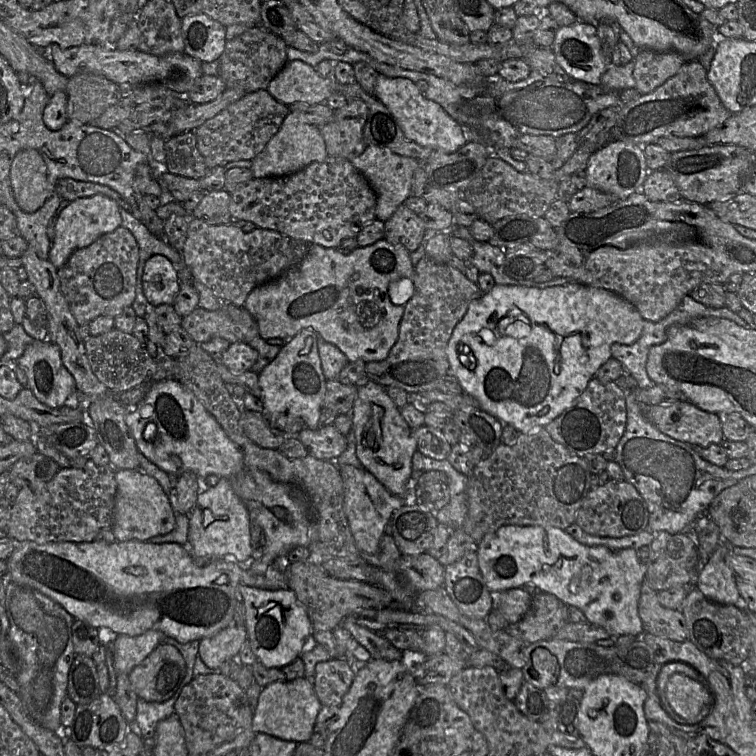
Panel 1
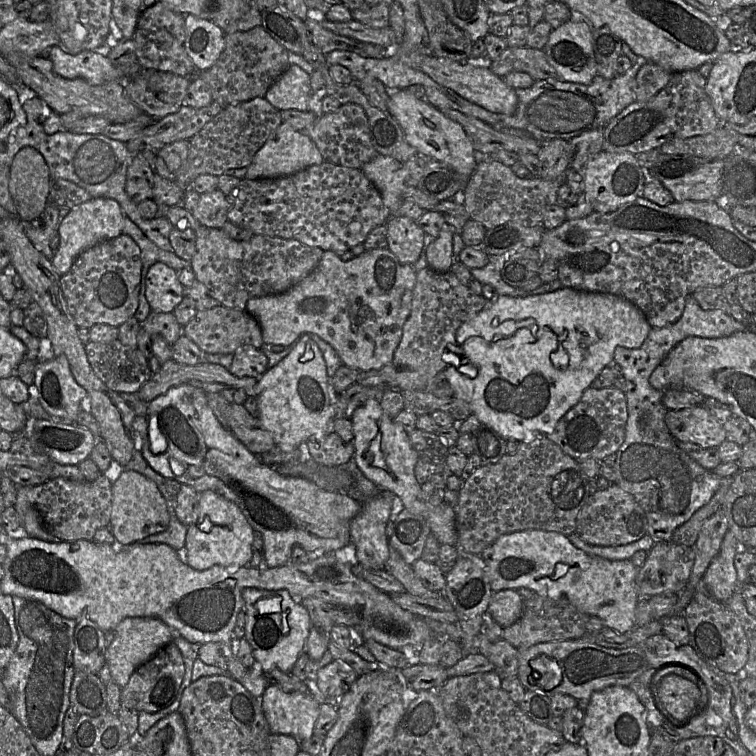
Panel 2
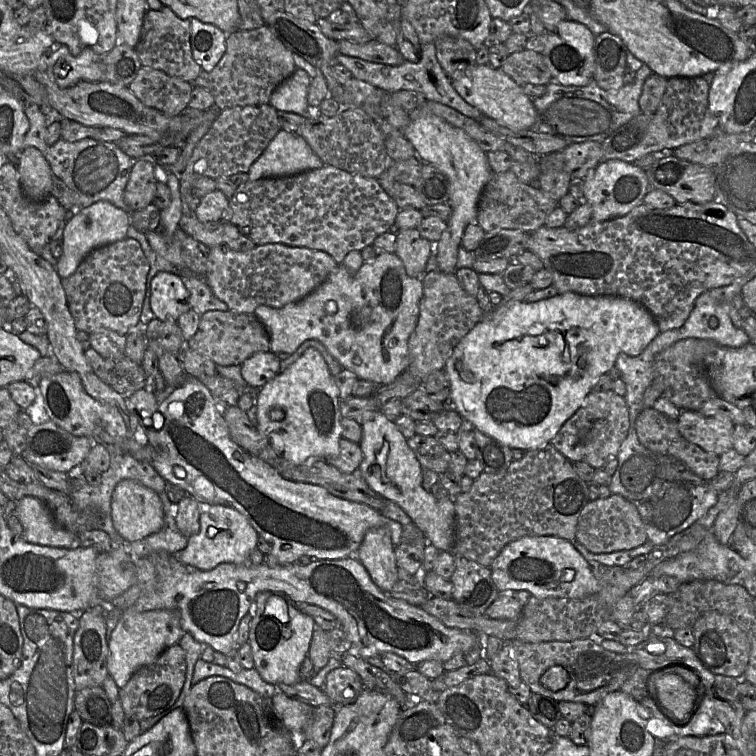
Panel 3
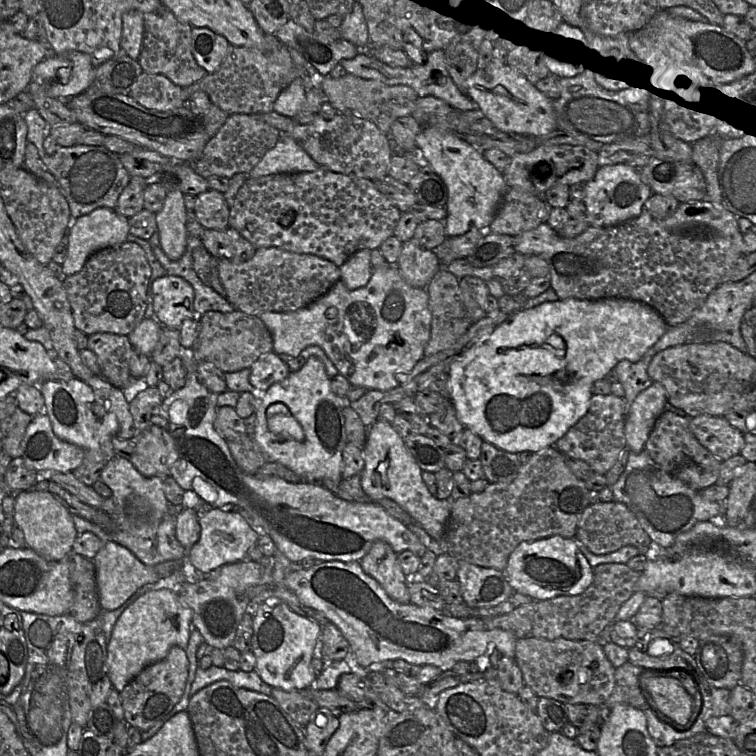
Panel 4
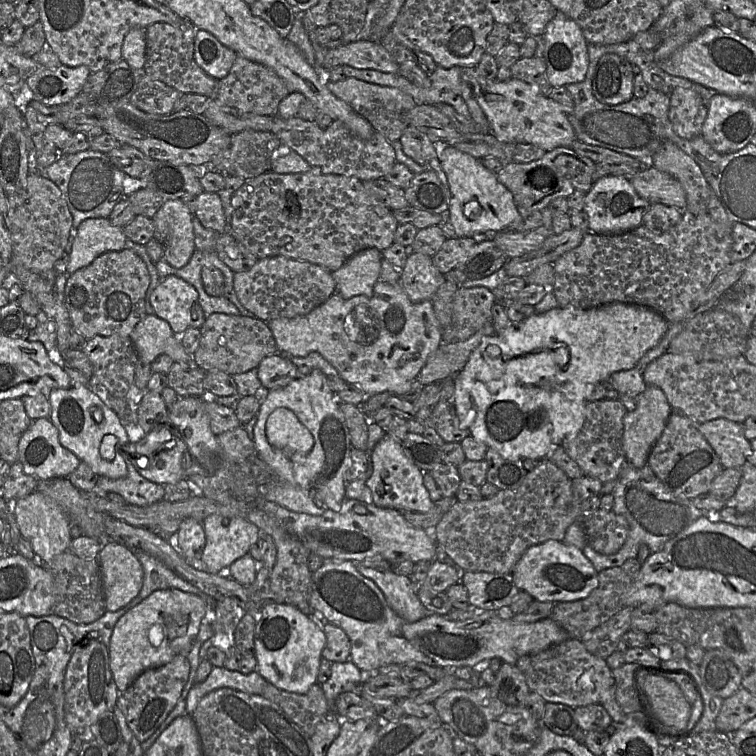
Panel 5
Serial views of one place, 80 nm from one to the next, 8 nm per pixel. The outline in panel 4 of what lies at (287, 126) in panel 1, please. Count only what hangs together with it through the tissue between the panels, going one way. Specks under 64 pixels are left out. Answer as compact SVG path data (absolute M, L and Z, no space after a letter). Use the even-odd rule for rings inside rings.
M281 134L276 145L250 171L249 177L272 174L305 173L320 167L311 156L289 135Z

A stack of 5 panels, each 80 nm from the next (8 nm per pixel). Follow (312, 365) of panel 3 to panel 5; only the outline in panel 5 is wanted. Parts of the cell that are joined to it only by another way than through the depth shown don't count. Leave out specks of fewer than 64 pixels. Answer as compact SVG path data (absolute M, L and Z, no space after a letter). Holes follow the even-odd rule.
M319 369L299 376L288 385L261 393L261 405L256 415L254 438L257 455L270 467L273 475L263 487L261 497L290 511L321 515L325 510L338 508L346 499L345 472L351 466L349 429L339 401L330 389L327 376ZM279 407L289 408L314 438L312 450L299 460L291 460L283 451L273 447L266 435L266 421Z

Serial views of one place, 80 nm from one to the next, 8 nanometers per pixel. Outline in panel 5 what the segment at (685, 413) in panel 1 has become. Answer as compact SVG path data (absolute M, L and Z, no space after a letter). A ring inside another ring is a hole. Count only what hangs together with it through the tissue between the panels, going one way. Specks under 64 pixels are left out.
M717 418L701 423L699 429L724 468L743 469L748 465L750 440L746 438L741 423Z

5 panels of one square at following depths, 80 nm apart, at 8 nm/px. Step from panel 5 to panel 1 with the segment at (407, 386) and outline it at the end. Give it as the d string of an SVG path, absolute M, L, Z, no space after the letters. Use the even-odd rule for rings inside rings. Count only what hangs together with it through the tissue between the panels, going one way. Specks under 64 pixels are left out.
M385 238L376 243L358 247L349 254L343 254L336 248L327 248L318 244L310 244L307 254L303 260L295 267L286 271L279 278L255 287L247 296L244 308L253 316L259 328L259 335L264 340L270 338L280 338L284 341L290 340L302 330L312 330L324 341L336 346L348 359L349 362L363 360L364 362L382 361L387 358L391 348L398 340L400 323L404 314L405 305L395 304L390 296L390 289L403 280L414 280L414 266L410 259L410 252L402 245L393 245Z

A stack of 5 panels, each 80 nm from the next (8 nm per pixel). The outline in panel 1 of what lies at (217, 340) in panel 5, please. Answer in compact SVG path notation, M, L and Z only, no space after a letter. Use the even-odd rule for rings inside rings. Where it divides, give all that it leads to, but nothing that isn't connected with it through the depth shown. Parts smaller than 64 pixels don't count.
M228 305L216 311L196 307L182 317L181 327L197 343L219 337L229 343L244 342L260 336L257 322L243 307Z

